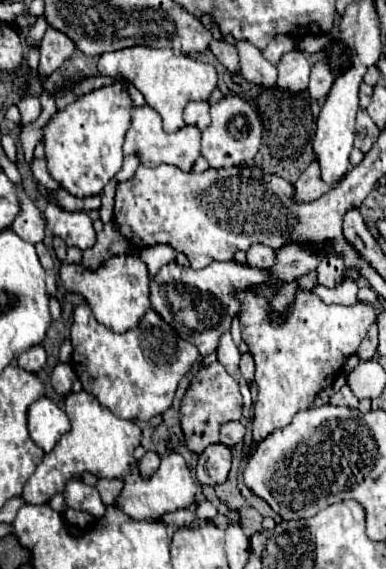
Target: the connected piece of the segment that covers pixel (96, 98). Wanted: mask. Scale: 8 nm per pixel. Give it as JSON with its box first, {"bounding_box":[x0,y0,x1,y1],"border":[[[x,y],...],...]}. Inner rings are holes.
{"bounding_box":[44,83,132,197],"border":[[[114,83],[82,95],[64,111],[58,111],[44,127],[46,161],[52,179],[74,197],[100,195],[104,185],[122,167],[122,143],[130,127],[132,109],[126,85]]]}

